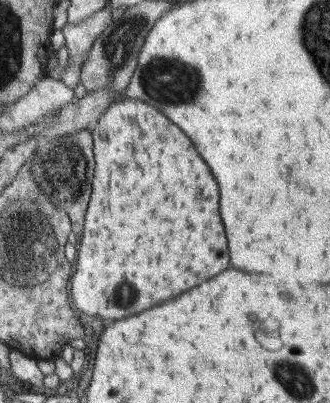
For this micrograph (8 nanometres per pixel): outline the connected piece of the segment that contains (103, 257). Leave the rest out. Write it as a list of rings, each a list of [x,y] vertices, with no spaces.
[[[122,97],[120,100],[110,103],[106,112],[100,115],[91,136],[94,138],[96,172],[94,172],[94,184],[92,184],[92,198],[90,198],[90,206],[86,210],[86,220],[84,220],[84,236],[82,236],[80,248],[78,248],[78,262],[76,262],[78,270],[72,276],[72,286],[69,290],[72,302],[78,310],[82,310],[84,314],[90,314],[90,316],[120,320],[124,316],[138,314],[146,308],[152,308],[164,300],[170,300],[170,298],[186,292],[188,288],[194,288],[194,286],[202,284],[204,280],[208,280],[228,268],[228,264],[230,264],[228,262],[228,246],[226,246],[224,226],[222,226],[222,220],[218,214],[220,210],[218,210],[216,180],[210,174],[206,162],[198,156],[194,144],[184,136],[184,132],[176,124],[172,124],[162,112],[148,106],[143,100]]]

